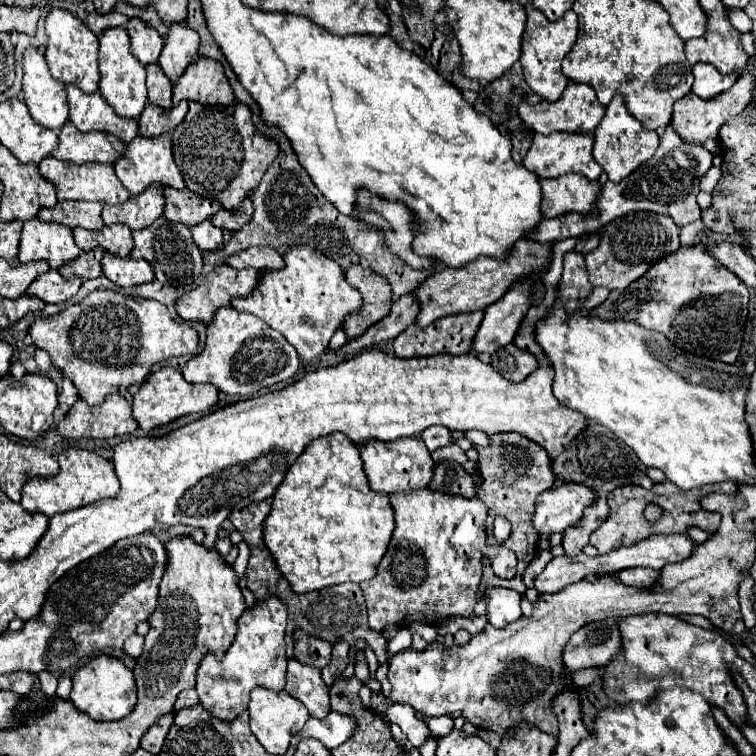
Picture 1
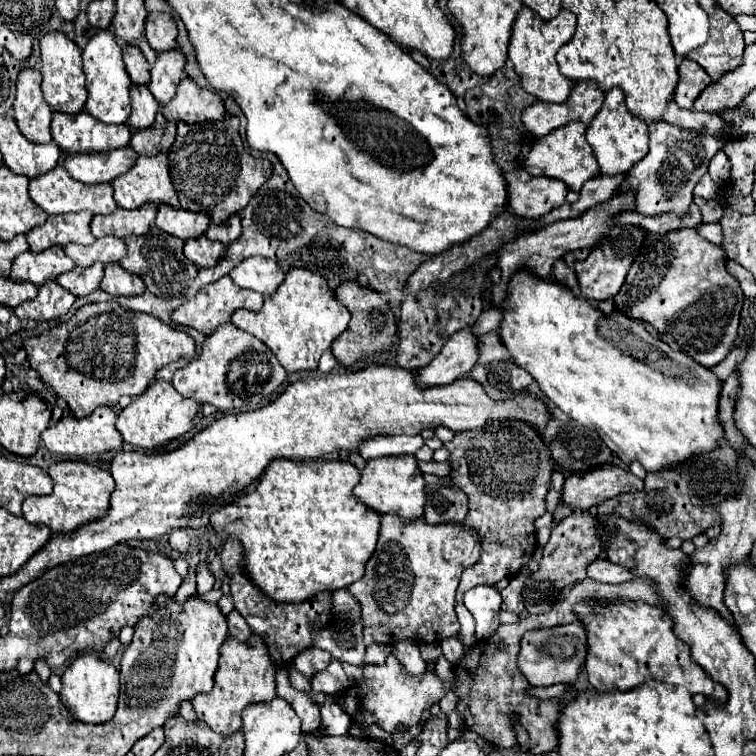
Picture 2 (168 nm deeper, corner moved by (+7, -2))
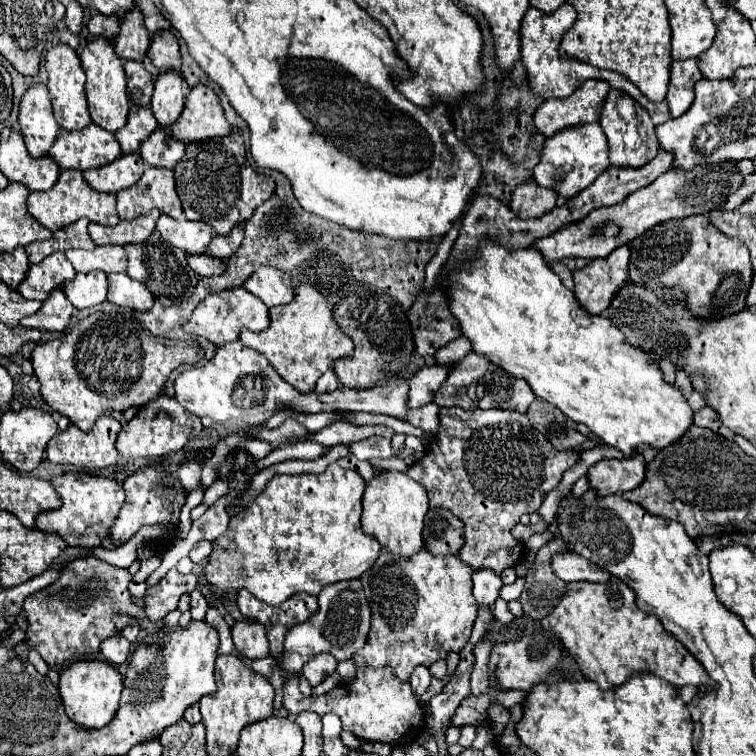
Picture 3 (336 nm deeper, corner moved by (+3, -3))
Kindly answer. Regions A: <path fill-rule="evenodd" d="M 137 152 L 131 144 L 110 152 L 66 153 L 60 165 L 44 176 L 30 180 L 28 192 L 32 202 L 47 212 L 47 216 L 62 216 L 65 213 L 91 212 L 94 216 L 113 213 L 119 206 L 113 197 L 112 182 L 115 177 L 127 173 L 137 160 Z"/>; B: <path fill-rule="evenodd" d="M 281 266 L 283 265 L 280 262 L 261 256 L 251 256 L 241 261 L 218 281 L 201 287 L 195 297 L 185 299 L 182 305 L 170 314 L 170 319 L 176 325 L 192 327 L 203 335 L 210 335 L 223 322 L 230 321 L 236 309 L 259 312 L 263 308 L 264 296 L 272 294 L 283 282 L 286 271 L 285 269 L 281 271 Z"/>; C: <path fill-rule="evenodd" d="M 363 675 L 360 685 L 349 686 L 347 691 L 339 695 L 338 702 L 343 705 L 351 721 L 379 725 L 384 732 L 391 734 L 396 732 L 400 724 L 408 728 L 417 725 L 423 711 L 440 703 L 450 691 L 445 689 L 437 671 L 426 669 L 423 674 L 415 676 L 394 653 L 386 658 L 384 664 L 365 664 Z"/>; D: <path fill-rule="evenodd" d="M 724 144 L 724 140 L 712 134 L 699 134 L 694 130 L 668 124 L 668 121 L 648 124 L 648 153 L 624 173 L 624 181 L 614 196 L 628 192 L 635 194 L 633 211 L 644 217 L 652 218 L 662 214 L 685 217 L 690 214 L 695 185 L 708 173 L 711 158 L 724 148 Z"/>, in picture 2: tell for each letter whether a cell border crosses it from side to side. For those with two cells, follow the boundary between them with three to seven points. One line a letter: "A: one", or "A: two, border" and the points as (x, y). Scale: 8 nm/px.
A: two, border (60, 165), (77, 180), (88, 183), (111, 182)
B: two, border (228, 274), (239, 286), (250, 288), (264, 295)
C: one
D: one

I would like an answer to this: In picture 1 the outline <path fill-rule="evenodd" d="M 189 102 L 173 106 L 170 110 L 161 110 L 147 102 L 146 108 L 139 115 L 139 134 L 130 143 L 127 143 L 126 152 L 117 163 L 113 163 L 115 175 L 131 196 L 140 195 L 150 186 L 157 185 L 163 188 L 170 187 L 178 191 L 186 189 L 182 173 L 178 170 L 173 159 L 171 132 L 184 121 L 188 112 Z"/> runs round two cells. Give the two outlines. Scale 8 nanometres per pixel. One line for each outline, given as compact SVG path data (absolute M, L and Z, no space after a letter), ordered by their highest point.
M147 102L146 108L139 115L139 135L146 138L159 137L163 134L171 134L188 112L189 102L173 106L170 110L161 110Z
M138 134L130 143L127 143L125 154L122 154L117 163L113 163L113 167L119 182L130 192L131 196L140 195L153 185L163 186L163 188L170 187L178 191L186 189L182 173L178 170L173 159L171 136L169 134L153 138L142 137Z

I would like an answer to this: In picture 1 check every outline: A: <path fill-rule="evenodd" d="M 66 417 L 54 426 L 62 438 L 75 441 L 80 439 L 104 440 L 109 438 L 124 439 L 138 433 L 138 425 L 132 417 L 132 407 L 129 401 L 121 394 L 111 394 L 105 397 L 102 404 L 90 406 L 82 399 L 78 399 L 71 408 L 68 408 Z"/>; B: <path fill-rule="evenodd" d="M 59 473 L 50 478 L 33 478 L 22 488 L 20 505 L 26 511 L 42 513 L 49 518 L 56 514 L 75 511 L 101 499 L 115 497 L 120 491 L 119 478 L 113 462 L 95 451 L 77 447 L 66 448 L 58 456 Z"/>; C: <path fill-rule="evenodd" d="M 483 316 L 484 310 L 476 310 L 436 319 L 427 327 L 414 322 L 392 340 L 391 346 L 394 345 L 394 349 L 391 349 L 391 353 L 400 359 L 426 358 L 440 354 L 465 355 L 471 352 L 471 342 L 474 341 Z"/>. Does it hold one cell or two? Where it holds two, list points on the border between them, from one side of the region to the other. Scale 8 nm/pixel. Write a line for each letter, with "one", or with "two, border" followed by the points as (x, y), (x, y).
A: one
B: one
C: one

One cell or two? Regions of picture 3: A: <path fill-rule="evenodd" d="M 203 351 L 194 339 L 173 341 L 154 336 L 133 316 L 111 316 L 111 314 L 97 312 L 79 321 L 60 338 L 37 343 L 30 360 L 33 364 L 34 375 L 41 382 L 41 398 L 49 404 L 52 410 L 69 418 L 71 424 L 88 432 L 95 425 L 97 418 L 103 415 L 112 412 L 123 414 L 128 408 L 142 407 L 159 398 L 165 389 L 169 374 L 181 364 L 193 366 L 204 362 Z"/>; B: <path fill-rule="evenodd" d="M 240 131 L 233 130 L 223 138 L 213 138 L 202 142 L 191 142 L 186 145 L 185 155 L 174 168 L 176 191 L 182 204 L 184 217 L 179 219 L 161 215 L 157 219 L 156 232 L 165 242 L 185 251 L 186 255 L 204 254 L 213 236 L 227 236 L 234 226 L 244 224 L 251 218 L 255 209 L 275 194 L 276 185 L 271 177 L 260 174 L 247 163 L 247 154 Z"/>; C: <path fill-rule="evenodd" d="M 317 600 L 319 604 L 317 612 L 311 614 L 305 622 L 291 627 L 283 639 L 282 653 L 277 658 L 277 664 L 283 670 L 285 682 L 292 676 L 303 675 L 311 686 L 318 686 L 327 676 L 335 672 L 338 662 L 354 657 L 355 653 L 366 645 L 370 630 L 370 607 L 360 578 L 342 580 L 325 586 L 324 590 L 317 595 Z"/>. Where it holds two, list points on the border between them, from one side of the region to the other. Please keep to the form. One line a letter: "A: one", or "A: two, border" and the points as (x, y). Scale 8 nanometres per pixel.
A: one
B: two, border (183, 217), (189, 220), (204, 221), (215, 233)
C: two, border (338, 661), (330, 653), (317, 653), (301, 668), (300, 674)

